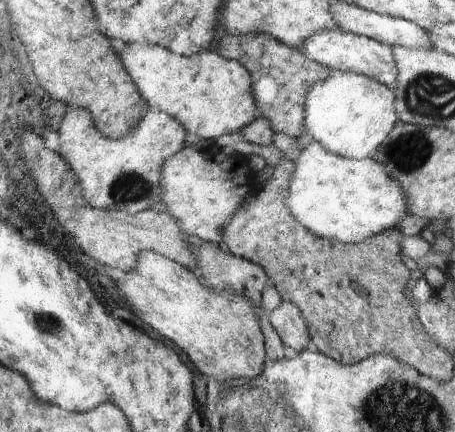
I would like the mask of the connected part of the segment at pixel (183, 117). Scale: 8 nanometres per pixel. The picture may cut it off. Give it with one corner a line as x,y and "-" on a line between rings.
144,41
126,45
120,53
120,59
124,61
124,69
128,69
132,81
136,81
136,89
148,107
156,108
174,117
188,133
196,133
202,139
216,140
222,135
240,133
246,125
250,125
259,117
256,99
252,95
251,75
239,61
222,59
212,51
198,51
190,57
174,55
164,47
148,45

